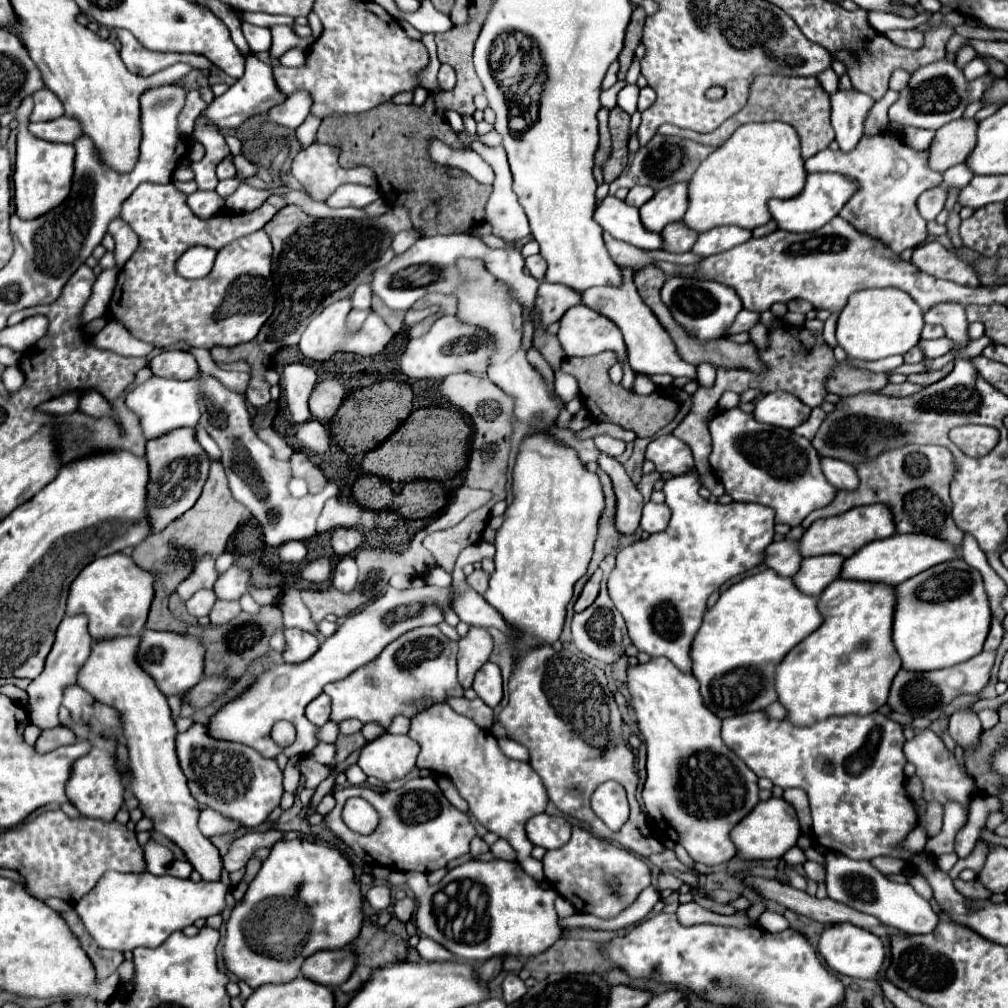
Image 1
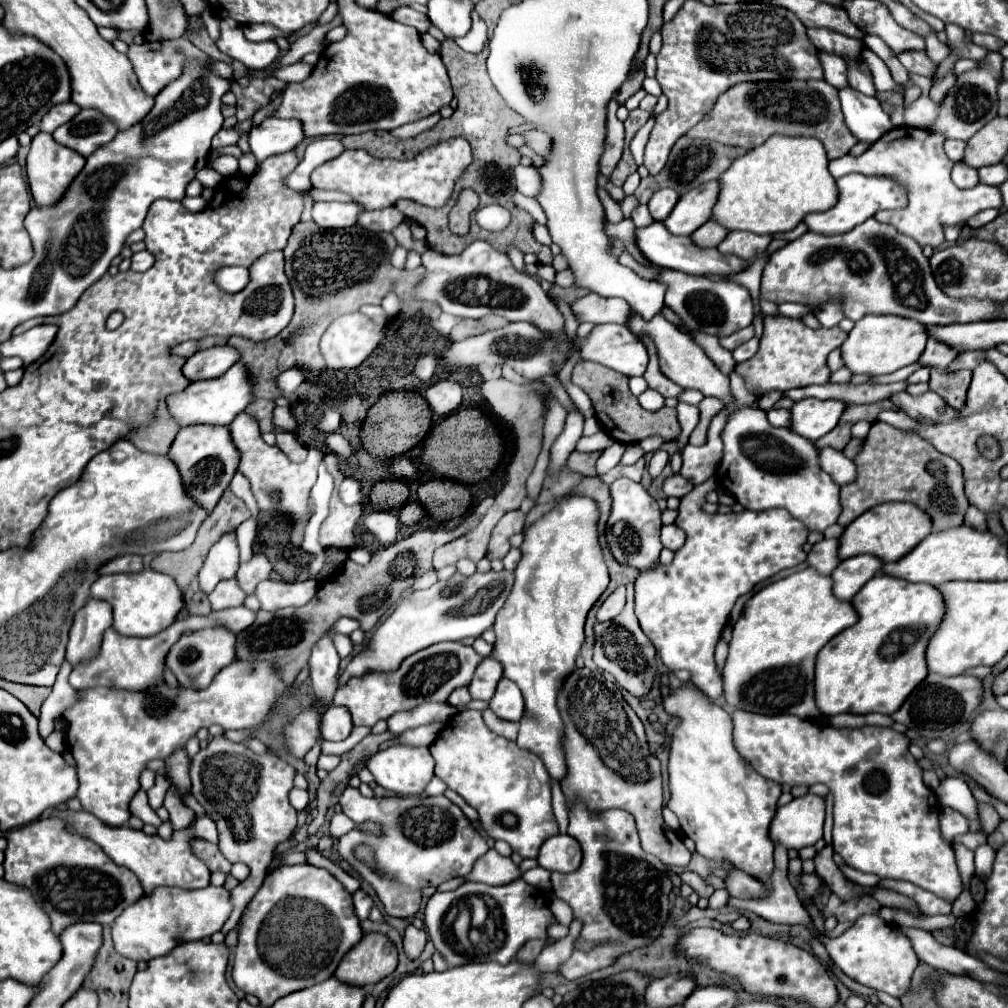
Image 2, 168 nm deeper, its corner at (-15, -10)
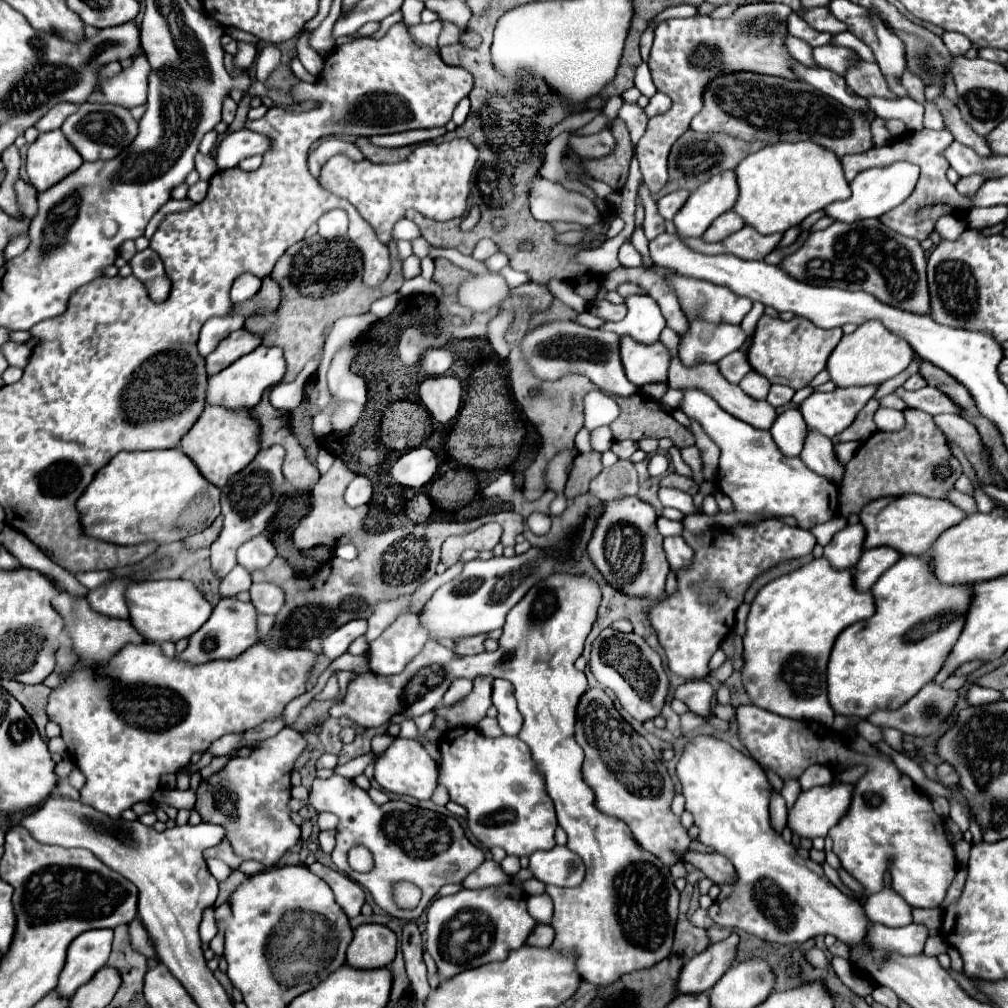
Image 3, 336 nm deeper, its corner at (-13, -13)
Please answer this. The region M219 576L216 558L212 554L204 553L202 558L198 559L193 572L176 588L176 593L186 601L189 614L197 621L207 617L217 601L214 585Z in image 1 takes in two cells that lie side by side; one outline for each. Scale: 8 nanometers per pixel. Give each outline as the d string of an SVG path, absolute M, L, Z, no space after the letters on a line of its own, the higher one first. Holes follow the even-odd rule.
M204 553L202 558L198 559L193 572L179 583L176 593L182 600L189 600L197 590L214 589L219 576L216 570L216 558L212 554Z
M201 589L197 590L189 600L186 600L186 607L189 614L198 621L209 615L209 611L212 611L216 601L217 596L214 589Z

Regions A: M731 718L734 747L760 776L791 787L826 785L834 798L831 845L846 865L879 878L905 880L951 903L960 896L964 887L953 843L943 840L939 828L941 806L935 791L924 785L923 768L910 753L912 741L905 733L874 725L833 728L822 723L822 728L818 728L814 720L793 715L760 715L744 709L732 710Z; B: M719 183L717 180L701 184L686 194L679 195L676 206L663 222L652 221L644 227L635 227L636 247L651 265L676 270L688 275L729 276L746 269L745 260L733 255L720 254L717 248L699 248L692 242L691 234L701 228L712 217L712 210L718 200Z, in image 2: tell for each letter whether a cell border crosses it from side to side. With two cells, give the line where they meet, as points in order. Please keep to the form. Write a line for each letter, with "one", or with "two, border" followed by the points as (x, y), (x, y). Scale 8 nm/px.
A: one
B: two, border (663, 222), (663, 225), (672, 233), (689, 236)

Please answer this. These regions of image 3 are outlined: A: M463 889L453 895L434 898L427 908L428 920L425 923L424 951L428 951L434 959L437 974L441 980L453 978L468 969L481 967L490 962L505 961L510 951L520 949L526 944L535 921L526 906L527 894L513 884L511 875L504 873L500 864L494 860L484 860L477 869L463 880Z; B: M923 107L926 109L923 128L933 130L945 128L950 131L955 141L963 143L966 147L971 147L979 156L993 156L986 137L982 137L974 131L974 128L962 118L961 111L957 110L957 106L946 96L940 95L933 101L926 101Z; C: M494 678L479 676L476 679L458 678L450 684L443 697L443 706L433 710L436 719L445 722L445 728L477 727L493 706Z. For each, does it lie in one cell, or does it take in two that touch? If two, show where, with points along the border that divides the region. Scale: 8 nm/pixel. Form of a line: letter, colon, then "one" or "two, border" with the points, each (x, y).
A: two, border (512, 882), (503, 882), (482, 888), (464, 888)
B: two, border (934, 100), (941, 113), (945, 127)
C: two, border (473, 680), (468, 694), (458, 702), (443, 706)

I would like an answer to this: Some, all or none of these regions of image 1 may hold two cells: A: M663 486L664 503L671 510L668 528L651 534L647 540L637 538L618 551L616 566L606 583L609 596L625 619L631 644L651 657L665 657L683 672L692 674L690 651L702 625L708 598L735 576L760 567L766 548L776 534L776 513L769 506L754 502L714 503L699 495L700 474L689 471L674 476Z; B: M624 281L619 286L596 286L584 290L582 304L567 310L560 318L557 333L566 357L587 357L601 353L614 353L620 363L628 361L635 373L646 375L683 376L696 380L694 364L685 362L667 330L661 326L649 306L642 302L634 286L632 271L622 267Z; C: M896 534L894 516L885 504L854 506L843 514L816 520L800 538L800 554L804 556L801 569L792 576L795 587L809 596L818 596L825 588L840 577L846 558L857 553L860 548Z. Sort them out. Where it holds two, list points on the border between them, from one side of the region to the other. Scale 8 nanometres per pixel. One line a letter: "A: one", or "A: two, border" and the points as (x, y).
A: one
B: two, border (582, 303), (608, 317), (616, 325), (622, 335), (627, 360)
C: two, border (804, 558), (825, 553), (839, 553), (845, 558)

